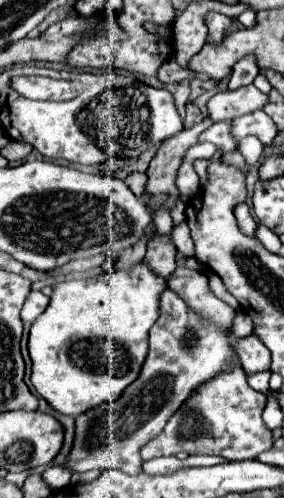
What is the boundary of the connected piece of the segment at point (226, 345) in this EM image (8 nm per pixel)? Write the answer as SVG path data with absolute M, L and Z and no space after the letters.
M171 290L163 292L161 316L151 328L149 356L143 364L141 376L123 392L123 396L117 402L97 406L93 410L77 416L77 420L75 420L77 436L75 436L75 444L73 444L73 450L69 454L69 460L65 464L73 472L87 472L93 468L99 468L99 470L117 468L117 470L123 470L125 474L141 474L143 472L141 470L143 460L139 456L139 448L145 442L149 442L151 438L155 438L165 428L167 420L181 408L181 404L201 384L207 384L209 380L229 372L235 364L237 364L237 352L235 352L235 344L233 344L233 334L227 328L221 328L221 326L205 320L203 316L199 316L195 310L187 308L187 304L177 294L173 294Z

